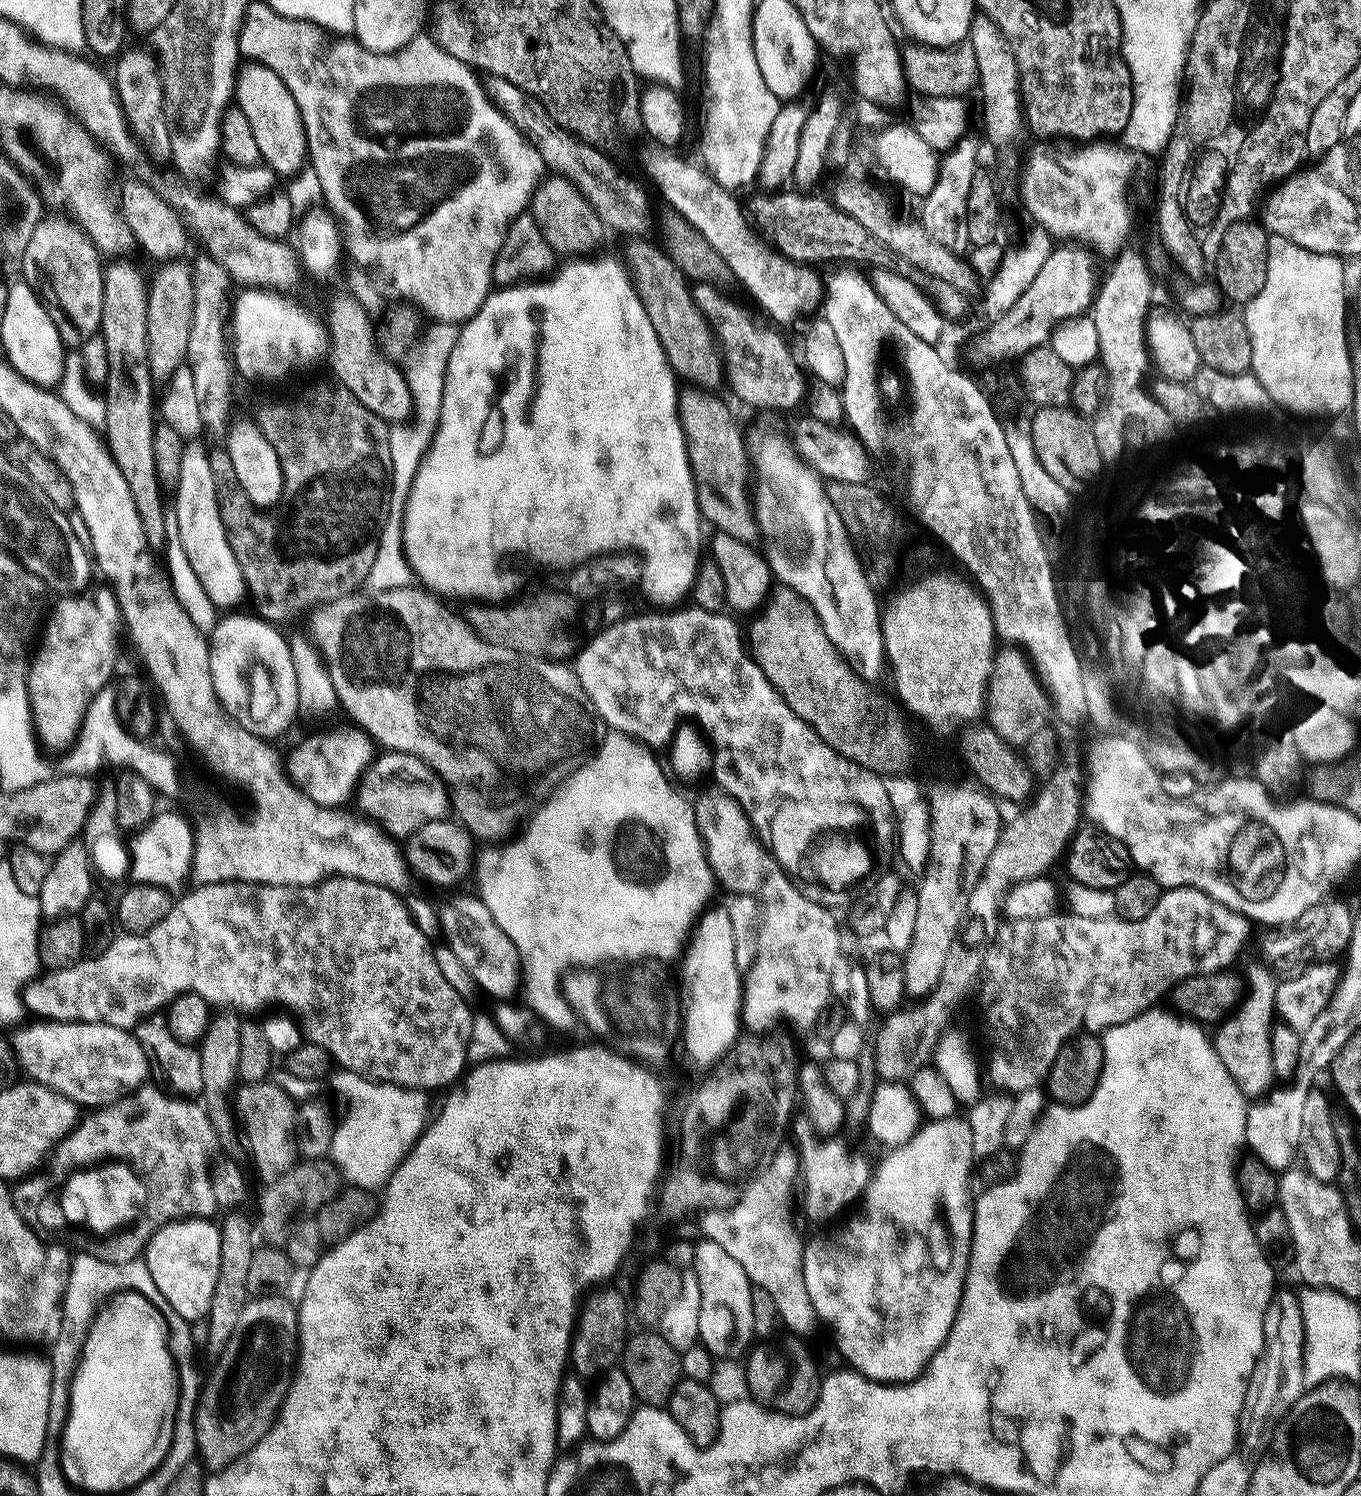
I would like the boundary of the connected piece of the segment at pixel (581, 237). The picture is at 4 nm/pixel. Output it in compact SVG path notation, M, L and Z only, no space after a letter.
M545 175L539 186L532 192L530 215L534 218L534 222L538 222L538 228L545 235L546 242L550 242L552 251L564 258L571 257L573 254L591 253L593 251L591 248L606 234L602 218L598 218L586 194L569 176Z

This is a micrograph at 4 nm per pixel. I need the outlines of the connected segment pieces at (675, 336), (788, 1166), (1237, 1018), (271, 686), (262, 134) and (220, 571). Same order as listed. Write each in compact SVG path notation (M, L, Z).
M648 238L633 239L626 259L636 292L646 310L646 318L650 318L650 326L654 326L654 334L658 334L658 342L662 342L668 365L677 377L689 385L716 390L724 380L725 360L716 333L692 297L693 285L689 278L675 265L663 247L660 249L650 241Z
M777 1151L776 1157L760 1171L758 1178L754 1178L754 1182L746 1186L746 1194L742 1194L742 1198L734 1207L726 1208L722 1212L707 1212L701 1215L699 1220L700 1228L704 1231L703 1235L709 1240L718 1242L718 1246L722 1246L722 1250L726 1250L726 1254L730 1254L734 1262L738 1262L738 1266L746 1270L748 1279L753 1285L766 1290L766 1294L774 1298L774 1306L778 1306L780 1324L792 1331L789 1333L800 1334L803 1328L810 1327L814 1322L817 1323L818 1317L810 1302L810 1294L806 1294L802 1244L801 1241L796 1241L796 1232L792 1229L791 1218L788 1217L788 1191L792 1188L794 1178L797 1179L798 1164L793 1153L791 1156L784 1151Z
M1260 964L1254 965L1249 970L1248 984L1246 980L1246 991L1243 993L1242 999L1236 1004L1231 1015L1219 1021L1218 1027L1220 1029L1217 1030L1216 1036L1214 1032L1214 1045L1218 1058L1222 1058L1222 1066L1226 1066L1226 1070L1230 1070L1230 1078L1234 1078L1234 1082L1238 1082L1242 1094L1249 1098L1263 1097L1274 1084L1274 1075L1271 1066L1270 1032L1274 1025L1274 1017L1277 1015L1276 988L1278 980L1271 971L1269 972Z
M236 614L221 615L210 633L208 653L214 690L222 706L243 728L261 738L280 736L301 711L291 643L284 641L277 625L255 614L232 615Z
M245 61L239 65L236 74L235 103L250 118L250 130L258 141L261 161L273 170L277 177L291 178L305 167L308 139L304 133L304 123L286 84L274 70L256 61Z
M196 438L189 439L182 450L182 466L178 474L178 482L174 489L176 495L176 520L174 516L174 536L180 539L180 548L183 559L188 561L190 570L198 574L198 582L202 582L202 590L210 598L210 602L218 610L232 610L240 599L245 599L246 589L242 570L238 566L238 558L234 558L234 550L228 541L228 531L222 526L220 507L218 506L218 485L216 485L216 472L212 469L212 460L208 457L206 449L200 445Z

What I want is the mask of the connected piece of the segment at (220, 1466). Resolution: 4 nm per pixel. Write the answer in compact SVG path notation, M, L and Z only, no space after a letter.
M284 1294L275 1296L258 1296L249 1299L248 1305L242 1310L242 1318L238 1318L238 1326L234 1326L234 1334L230 1334L230 1342L218 1354L220 1360L216 1364L216 1369L212 1372L212 1377L203 1381L200 1389L200 1399L196 1402L196 1451L203 1466L209 1473L221 1472L227 1464L233 1464L240 1459L242 1454L246 1454L252 1447L266 1435L272 1425L276 1422L276 1417L280 1414L280 1408L284 1404L284 1399L288 1396L288 1391L292 1385L292 1378L298 1363L298 1349L300 1346L300 1317L295 1303L288 1301L289 1297Z

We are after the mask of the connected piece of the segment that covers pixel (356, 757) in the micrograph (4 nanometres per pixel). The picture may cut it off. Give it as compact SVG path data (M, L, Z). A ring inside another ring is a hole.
M363 735L360 736L324 736L302 741L286 756L288 779L314 802L327 808L342 806L340 804L347 800L349 803L361 776L374 759L373 745Z

